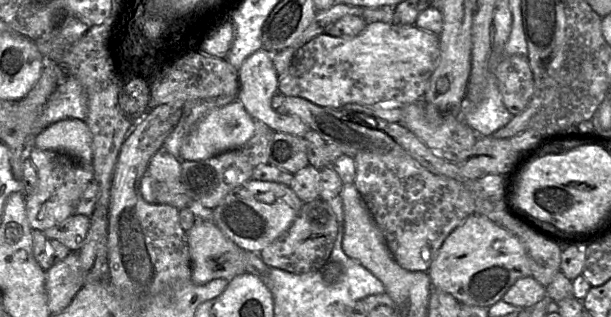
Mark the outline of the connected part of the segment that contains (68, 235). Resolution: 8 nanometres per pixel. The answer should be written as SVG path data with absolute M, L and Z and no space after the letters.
M73 214L63 222L44 230L47 239L58 240L70 252L78 252L82 247L90 227L90 217Z

